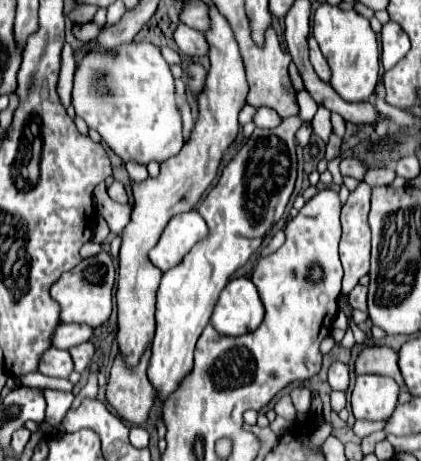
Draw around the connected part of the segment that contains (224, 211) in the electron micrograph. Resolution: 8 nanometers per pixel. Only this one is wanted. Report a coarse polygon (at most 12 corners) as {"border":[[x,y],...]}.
{"border":[[295,131],[253,137],[197,209],[199,241],[157,291],[155,405],[191,373],[229,275],[261,247],[297,179]]}

